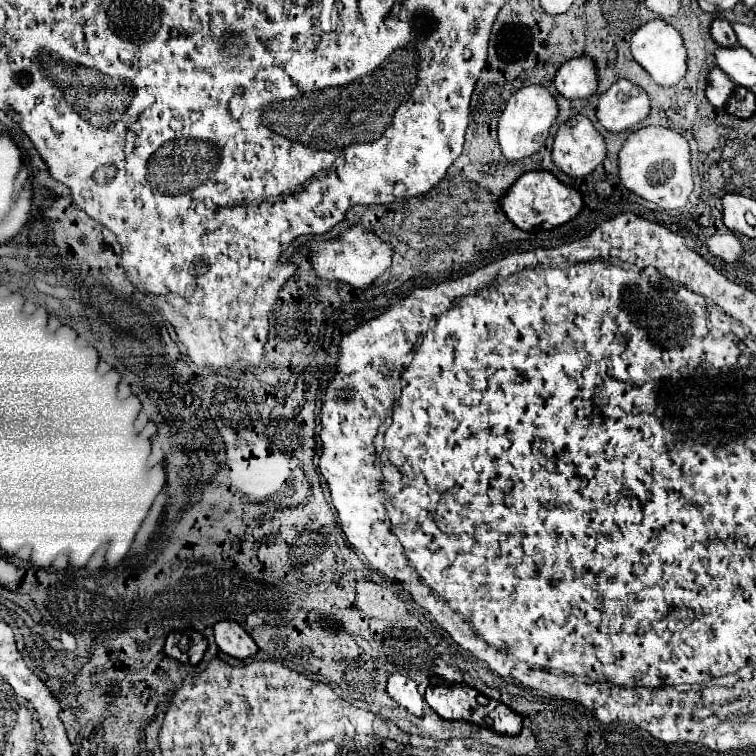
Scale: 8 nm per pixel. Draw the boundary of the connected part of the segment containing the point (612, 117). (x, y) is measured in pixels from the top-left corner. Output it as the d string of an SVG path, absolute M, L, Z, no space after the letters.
M628 80L612 84L596 102L598 122L610 132L624 132L640 124L648 114L650 98Z

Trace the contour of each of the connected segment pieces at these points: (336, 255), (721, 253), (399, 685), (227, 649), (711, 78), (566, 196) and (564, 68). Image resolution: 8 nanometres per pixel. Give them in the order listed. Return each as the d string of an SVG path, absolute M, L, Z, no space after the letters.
M364 226L348 228L340 238L330 242L310 242L306 244L310 250L310 264L316 274L328 280L342 280L354 288L368 288L392 262L390 244L382 242L374 232L368 232Z
M712 234L706 244L710 254L724 262L736 262L742 256L740 240L734 234Z
M392 674L388 676L388 686L386 692L390 698L394 698L400 706L404 706L412 714L422 714L424 708L424 698L418 692L418 686L414 680L402 676L402 674Z
M220 620L214 624L214 638L218 648L234 658L248 658L258 652L258 646L254 640L244 632L244 628L234 620Z
M714 66L708 72L708 84L706 84L706 98L714 108L722 108L724 102L728 100L728 94L732 94L734 82L728 82L724 78L724 72L720 72L718 66Z
M536 170L536 172L526 172L522 174L504 194L504 198L500 198L500 206L504 210L504 214L508 216L508 220L518 226L520 230L550 230L556 228L568 220L572 220L584 206L582 202L582 194L566 184L562 184L560 180L556 180L556 176L552 176L546 170Z
M574 58L560 66L554 86L558 94L568 100L588 98L592 96L592 90L596 90L596 70L592 70L592 62L588 62L588 58Z

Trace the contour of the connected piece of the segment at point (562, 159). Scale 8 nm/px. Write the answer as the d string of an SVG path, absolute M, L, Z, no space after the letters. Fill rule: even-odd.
M576 114L558 128L552 144L552 162L560 172L570 178L584 178L604 156L606 142L586 116Z

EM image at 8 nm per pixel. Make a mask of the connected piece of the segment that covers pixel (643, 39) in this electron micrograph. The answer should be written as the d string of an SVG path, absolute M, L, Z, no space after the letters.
M650 20L640 26L630 38L632 58L650 74L650 78L660 86L678 84L678 80L686 74L686 48L682 36L676 28L666 24L664 20Z

